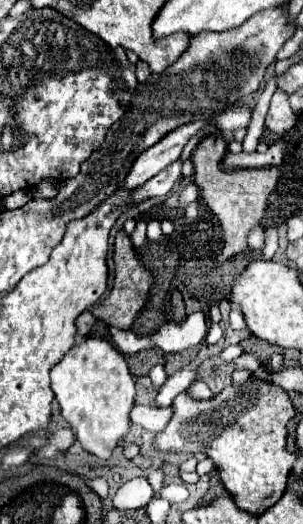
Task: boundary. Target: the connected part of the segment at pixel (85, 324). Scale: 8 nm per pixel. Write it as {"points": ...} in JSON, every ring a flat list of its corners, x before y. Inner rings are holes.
{"points":[[84,311,84,313,78,317,78,321,76,321,78,333,80,333,80,335,88,335,90,329,94,327,94,323,96,323,96,319,92,317,92,313,90,313,90,311]]}

